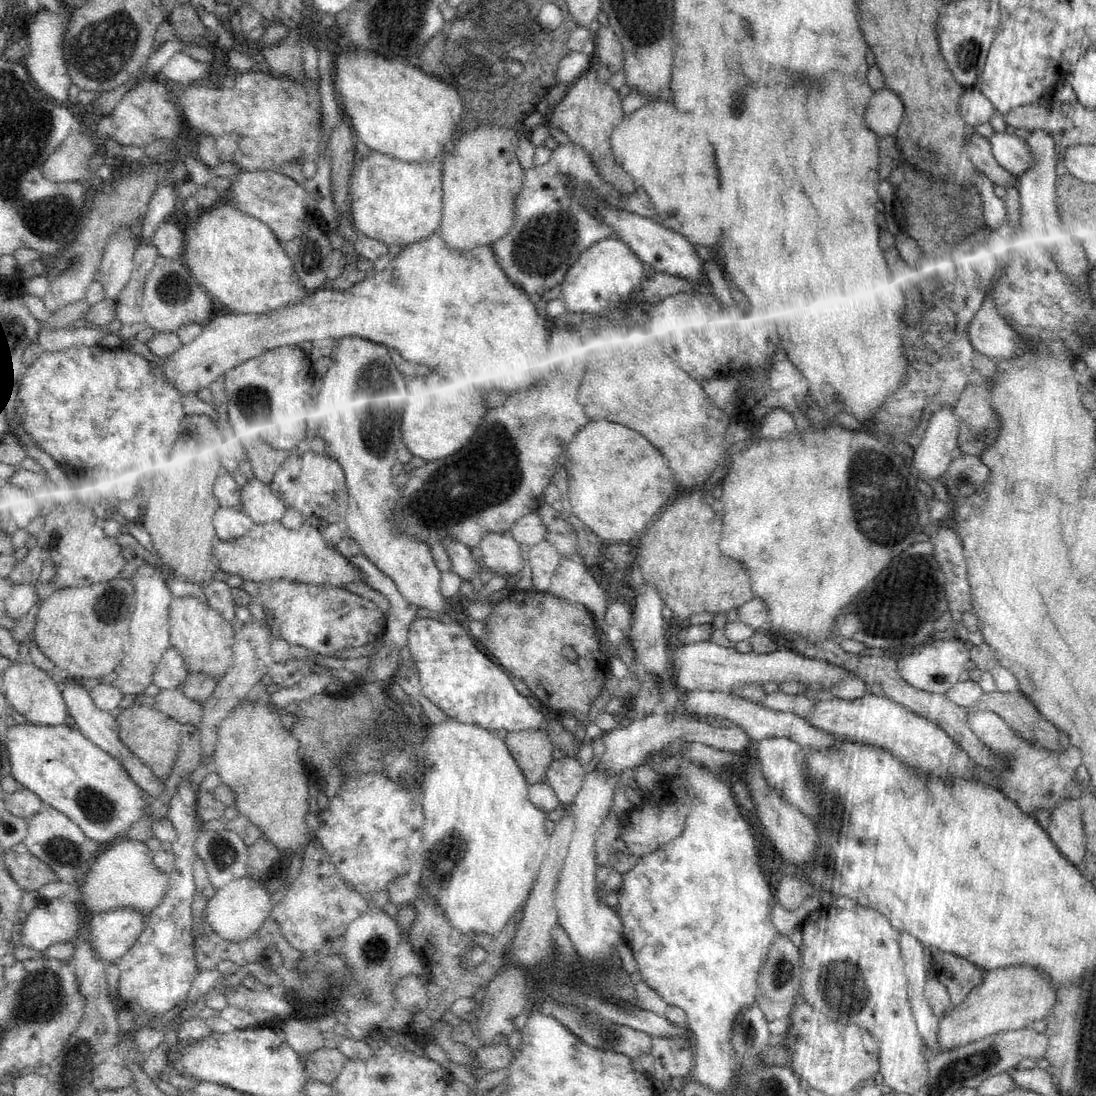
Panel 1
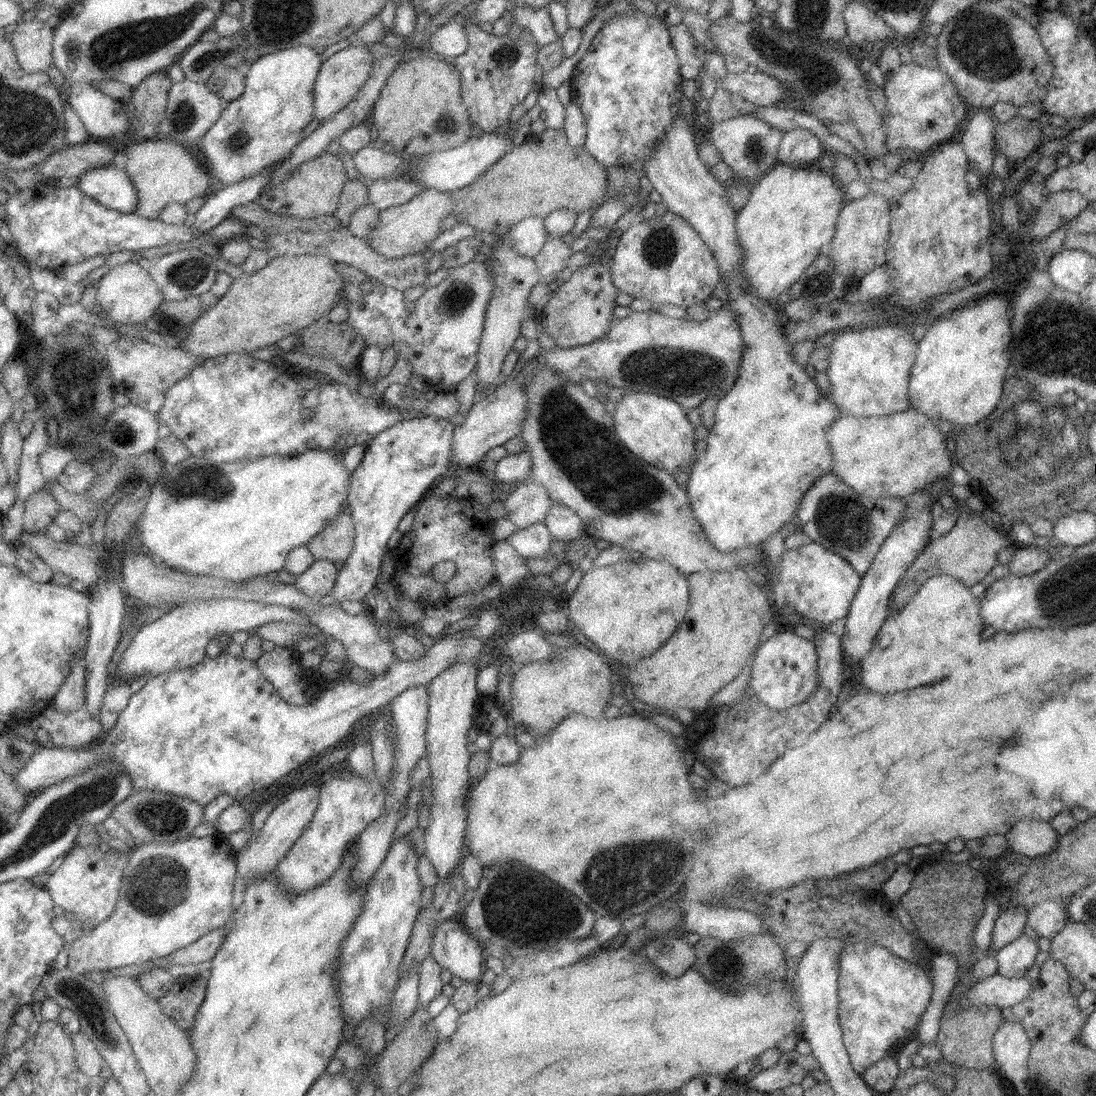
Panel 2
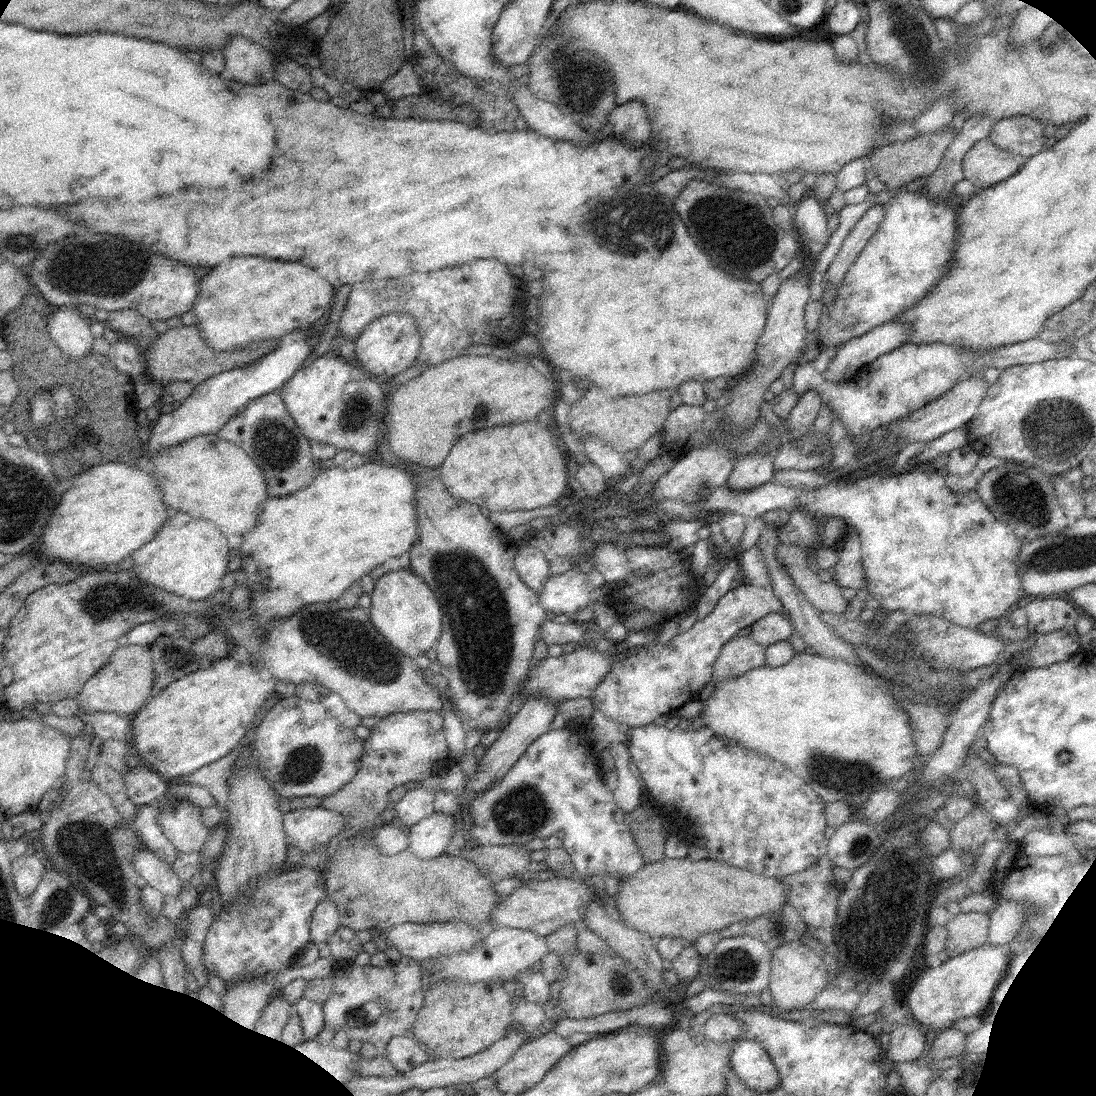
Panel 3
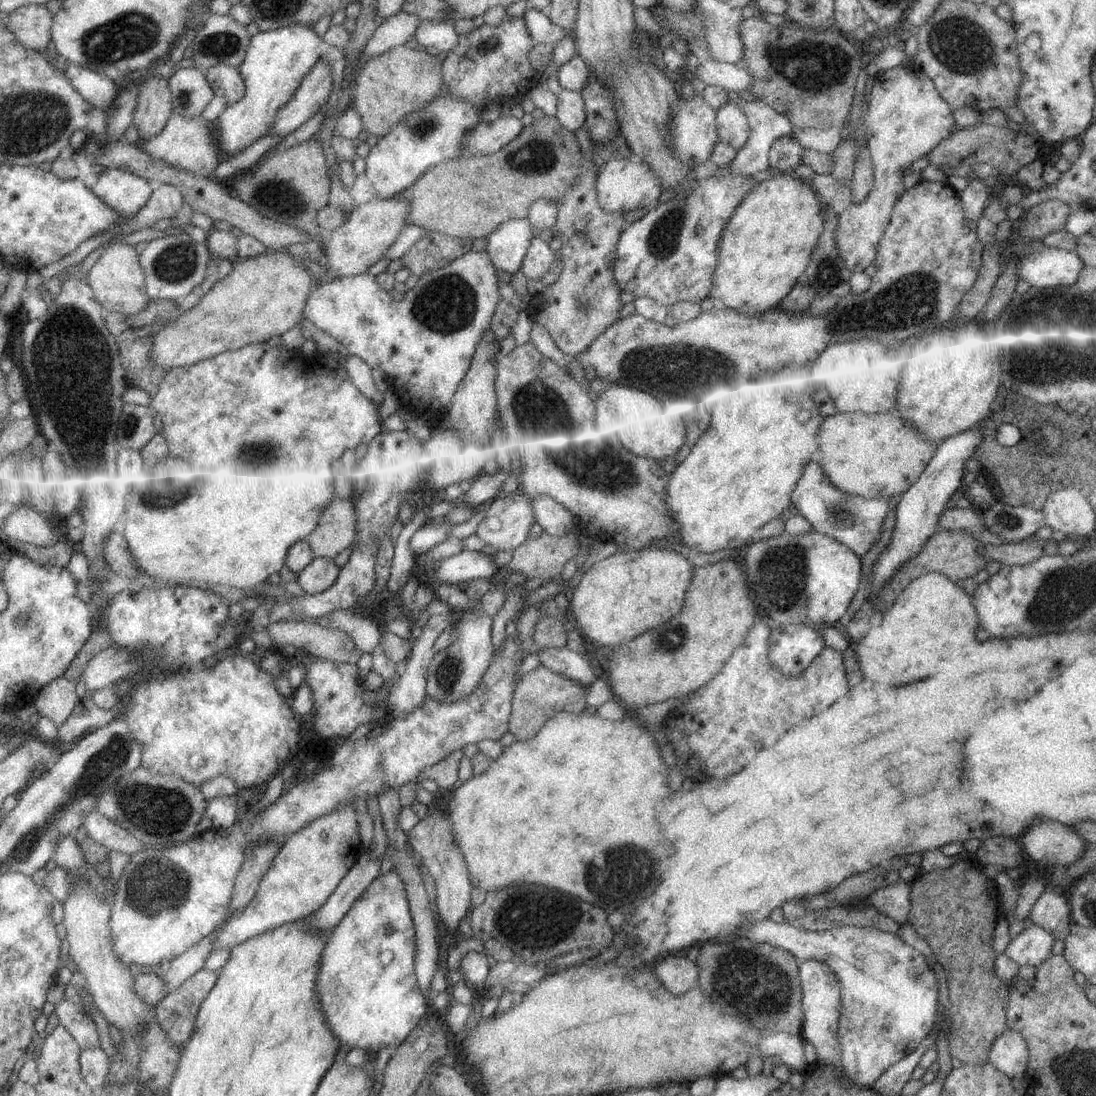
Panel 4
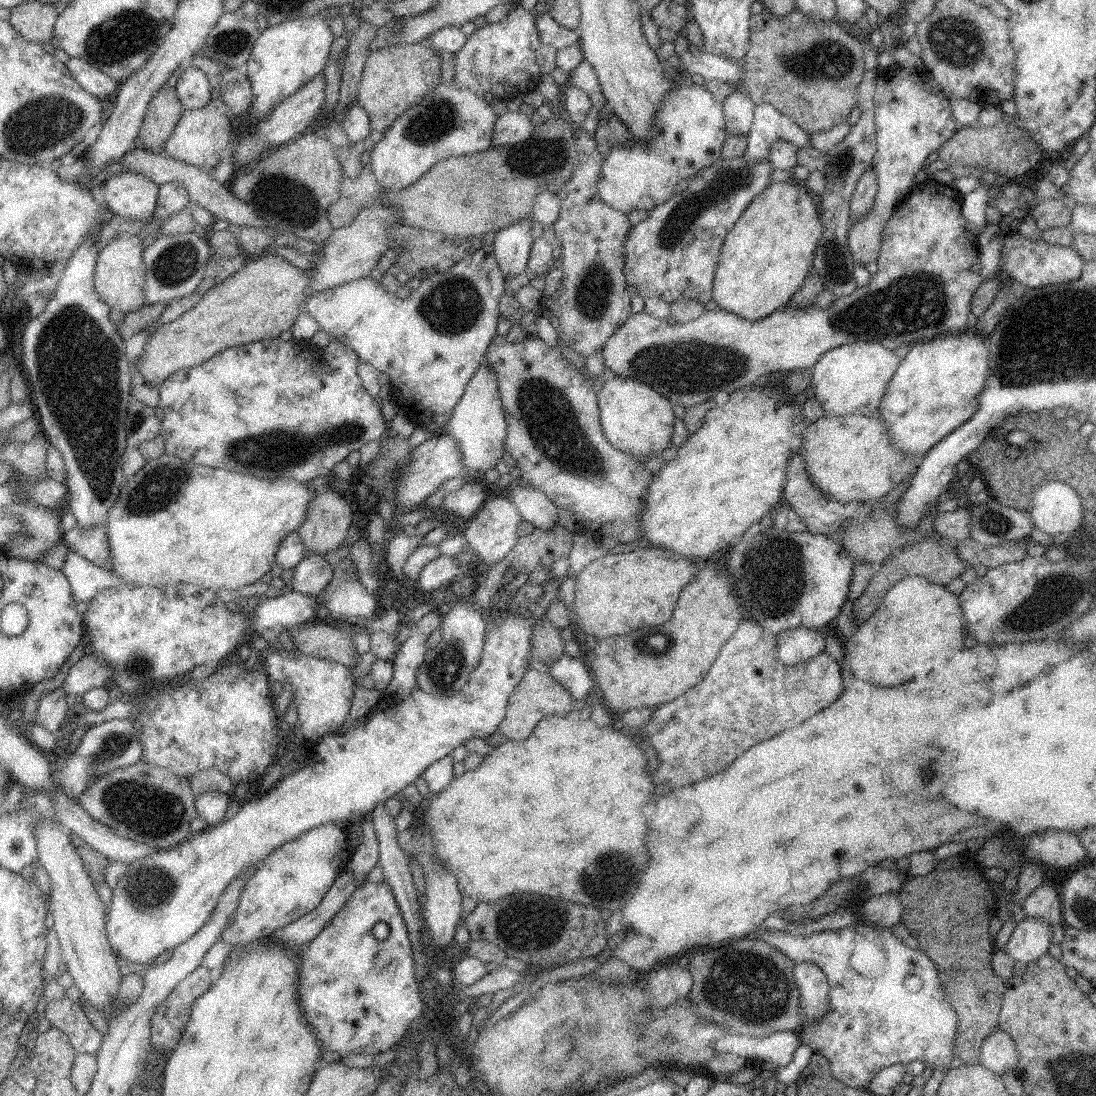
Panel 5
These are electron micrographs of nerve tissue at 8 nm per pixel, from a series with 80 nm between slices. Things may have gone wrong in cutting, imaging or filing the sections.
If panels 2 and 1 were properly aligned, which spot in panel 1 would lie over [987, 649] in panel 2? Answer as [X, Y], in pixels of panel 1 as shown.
[690, 111]

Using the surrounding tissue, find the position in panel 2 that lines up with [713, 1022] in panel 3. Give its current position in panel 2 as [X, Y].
[176, 213]

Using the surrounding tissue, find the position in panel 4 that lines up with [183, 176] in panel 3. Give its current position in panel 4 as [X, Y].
[1049, 708]

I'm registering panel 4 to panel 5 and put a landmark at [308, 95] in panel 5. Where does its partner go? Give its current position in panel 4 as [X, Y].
[302, 96]

